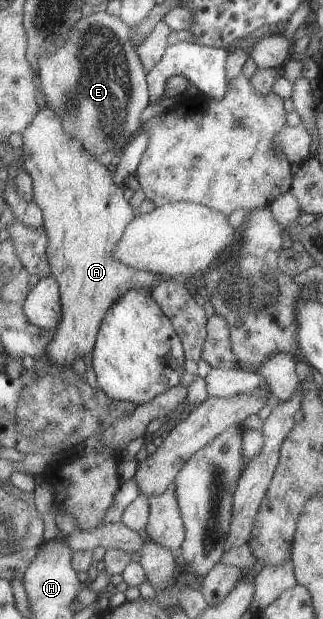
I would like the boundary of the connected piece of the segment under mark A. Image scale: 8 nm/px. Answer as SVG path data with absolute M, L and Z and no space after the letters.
M42 102L42 110L38 110L36 118L30 122L30 126L26 128L21 135L23 138L21 149L22 154L24 154L24 164L22 167L32 178L34 193L33 201L42 209L43 212L42 227L46 231L49 240L48 248L46 249L47 260L51 274L57 279L61 291L61 322L58 324L58 328L52 332L54 334L54 338L47 346L47 357L57 367L72 366L74 358L78 358L78 356L83 358L86 353L92 351L96 346L96 340L98 334L100 334L102 320L105 320L105 316L109 312L110 306L112 306L112 304L114 304L114 302L116 302L120 296L124 296L128 290L140 290L140 288L144 288L144 290L151 290L152 286L156 284L158 276L153 272L138 270L132 268L131 266L126 266L126 264L122 264L122 262L114 260L114 248L116 248L118 240L121 240L122 234L124 234L126 230L126 226L130 224L130 220L134 219L132 206L126 202L126 198L124 198L124 194L122 194L122 190L118 188L118 184L116 181L114 181L114 178L110 178L110 170L108 170L108 166L102 166L102 164L96 160L96 156L90 156L90 152L86 152L86 148L82 146L82 142L80 140L66 136L64 120L56 113L56 110L54 110L52 106L48 106L46 102Z

